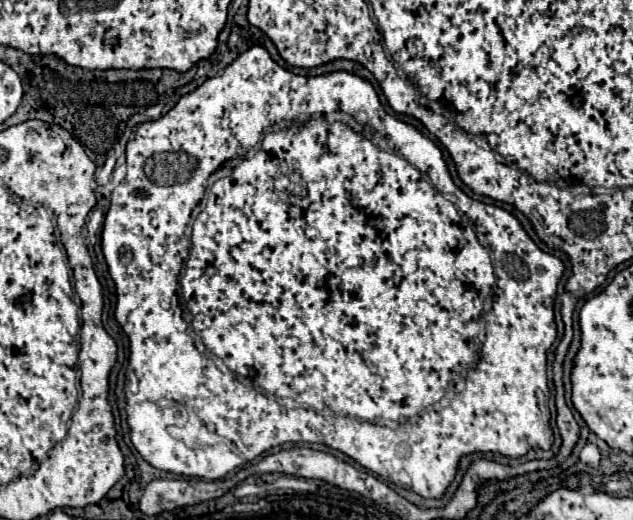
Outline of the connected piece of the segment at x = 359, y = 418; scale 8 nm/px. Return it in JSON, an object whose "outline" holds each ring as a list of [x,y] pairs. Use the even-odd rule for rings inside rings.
{"outline":[[[252,45],[252,47],[248,47],[248,49],[246,49],[246,51],[244,51],[244,53],[240,53],[240,55],[238,55],[238,57],[236,57],[236,59],[234,59],[234,61],[232,61],[232,63],[230,63],[230,65],[228,65],[228,67],[226,67],[226,69],[224,69],[224,71],[222,71],[222,73],[218,73],[218,75],[216,75],[216,77],[210,77],[210,79],[206,79],[206,81],[204,81],[204,83],[202,83],[202,85],[200,85],[200,87],[196,87],[196,89],[194,89],[194,91],[190,91],[190,93],[188,93],[188,95],[182,95],[182,97],[180,97],[180,99],[178,99],[178,103],[176,103],[176,105],[174,105],[174,107],[172,107],[172,109],[170,109],[170,111],[168,111],[168,113],[166,113],[166,115],[162,115],[162,117],[160,117],[160,119],[156,119],[156,121],[146,121],[146,123],[138,123],[138,125],[136,125],[136,127],[134,127],[134,137],[132,137],[132,139],[130,139],[130,141],[128,141],[128,143],[126,143],[126,167],[128,167],[128,171],[126,171],[126,177],[124,177],[124,181],[122,181],[122,183],[120,183],[120,185],[118,185],[118,187],[116,187],[116,189],[114,189],[114,191],[112,191],[112,199],[110,199],[110,209],[108,209],[108,213],[106,213],[106,219],[104,219],[104,227],[102,227],[102,239],[100,239],[100,243],[102,243],[102,253],[104,253],[104,259],[106,259],[106,265],[108,265],[108,271],[110,271],[110,277],[112,277],[112,279],[114,279],[114,283],[116,283],[116,297],[118,297],[118,301],[116,301],[116,313],[114,313],[114,315],[116,315],[116,321],[118,321],[118,323],[120,323],[120,325],[122,325],[122,329],[124,329],[124,331],[126,331],[126,335],[128,335],[128,339],[132,339],[132,341],[130,341],[130,357],[128,357],[128,369],[126,369],[126,385],[124,385],[124,393],[126,393],[126,421],[128,421],[128,427],[130,427],[130,441],[132,441],[132,445],[134,445],[134,447],[136,447],[136,451],[138,451],[138,453],[140,453],[140,455],[142,455],[142,457],[144,457],[144,461],[148,461],[148,463],[150,463],[150,465],[152,465],[152,467],[156,467],[156,469],[162,469],[162,471],[170,471],[170,473],[176,473],[176,475],[186,475],[186,477],[200,477],[200,479],[222,479],[222,477],[226,477],[226,475],[228,475],[228,473],[230,473],[230,471],[232,471],[232,469],[236,469],[236,467],[240,467],[240,465],[244,465],[244,463],[248,463],[248,461],[252,461],[252,459],[256,459],[256,457],[258,457],[258,455],[262,455],[262,453],[264,453],[264,451],[270,451],[270,449],[272,449],[272,447],[278,447],[278,445],[284,445],[284,443],[322,443],[322,445],[328,445],[328,447],[332,447],[332,449],[336,449],[336,451],[340,451],[340,453],[344,453],[344,455],[348,455],[348,457],[350,457],[350,459],[354,459],[354,461],[356,461],[356,463],[360,463],[360,465],[362,465],[362,467],[366,467],[366,469],[370,469],[370,471],[372,471],[372,473],[376,473],[376,475],[380,475],[380,477],[388,477],[388,479],[390,479],[390,481],[392,481],[392,483],[394,483],[394,485],[400,485],[400,487],[406,487],[406,489],[410,489],[410,491],[414,491],[414,493],[418,493],[418,495],[422,495],[422,497],[428,497],[428,499],[440,499],[440,497],[442,497],[442,495],[444,495],[444,493],[446,493],[446,489],[448,489],[448,485],[450,485],[450,483],[452,483],[452,481],[454,481],[454,477],[456,477],[456,471],[458,471],[458,463],[460,463],[460,459],[462,459],[462,455],[470,455],[470,453],[488,453],[488,451],[494,451],[494,453],[502,453],[502,455],[506,455],[506,457],[512,457],[512,459],[518,459],[518,457],[524,457],[524,455],[526,455],[526,453],[528,453],[528,451],[530,451],[530,449],[532,449],[532,447],[540,447],[540,449],[544,449],[544,451],[548,451],[548,449],[550,449],[550,447],[552,447],[552,443],[554,443],[554,433],[552,433],[552,427],[550,427],[550,409],[548,409],[548,397],[550,397],[550,391],[548,391],[548,377],[546,377],[546,351],[548,351],[548,349],[550,349],[550,347],[552,347],[552,343],[554,343],[554,341],[556,341],[556,335],[558,335],[558,333],[556,333],[556,321],[554,321],[554,297],[556,297],[556,289],[558,289],[558,283],[560,283],[560,277],[562,277],[562,273],[564,273],[564,263],[562,263],[562,259],[558,259],[558,257],[556,257],[556,255],[552,255],[552,253],[544,253],[544,251],[542,251],[542,249],[540,249],[540,247],[538,247],[538,245],[536,245],[536,243],[534,243],[534,241],[532,241],[532,239],[530,239],[530,235],[528,235],[528,233],[526,233],[526,231],[524,231],[524,227],[522,227],[522,223],[520,223],[520,221],[518,221],[518,219],[516,219],[516,217],[514,217],[514,215],[512,215],[512,213],[508,213],[508,211],[506,211],[506,209],[502,209],[502,207],[498,207],[498,205],[490,205],[490,203],[484,203],[484,201],[476,201],[476,199],[472,199],[472,197],[468,197],[468,195],[464,195],[464,193],[462,193],[462,189],[460,189],[460,187],[456,187],[456,183],[454,183],[454,181],[452,181],[452,175],[450,175],[450,171],[448,171],[448,167],[446,167],[446,161],[444,161],[444,157],[442,157],[442,151],[440,151],[440,147],[438,147],[438,145],[436,145],[436,143],[434,143],[434,141],[432,141],[432,139],[428,139],[428,137],[426,137],[426,135],[424,135],[424,133],[420,133],[420,131],[418,131],[418,129],[416,129],[416,127],[412,127],[412,125],[408,125],[408,123],[404,123],[404,121],[400,121],[400,119],[396,119],[396,117],[392,117],[392,115],[388,115],[388,113],[386,113],[386,111],[384,111],[384,107],[382,107],[382,103],[380,103],[380,99],[378,99],[378,93],[376,93],[376,89],[374,89],[374,87],[372,87],[372,83],[370,83],[370,81],[368,81],[368,79],[364,79],[364,77],[358,77],[358,75],[352,75],[352,73],[346,73],[346,71],[334,71],[334,73],[324,73],[324,75],[316,75],[316,77],[304,77],[304,75],[294,75],[294,73],[292,73],[292,71],[288,71],[288,69],[282,69],[282,67],[280,67],[280,65],[278,65],[278,63],[276,63],[276,61],[272,61],[272,57],[270,57],[270,55],[268,55],[268,51],[266,51],[266,49],[264,49],[264,47],[262,47],[262,45]],[[322,113],[329,113],[329,114],[326,114],[326,115],[325,115],[325,118],[326,118],[326,120],[327,120],[327,121],[324,121],[324,119],[322,119],[322,117],[318,117],[318,119],[308,119],[308,121],[304,121],[304,117],[314,117],[314,115],[322,115]],[[276,121],[284,121],[284,123],[302,123],[302,125],[288,125],[288,127],[284,127],[284,129],[278,129],[278,131],[270,131],[270,133],[266,133],[266,129],[268,129],[268,127],[270,127],[270,125],[272,125],[272,123],[276,123]],[[363,127],[366,127],[366,129],[370,129],[370,133],[384,133],[384,135],[388,135],[388,139],[390,139],[390,145],[394,145],[394,147],[396,147],[396,151],[398,151],[398,153],[400,153],[400,155],[398,155],[398,153],[392,153],[392,151],[384,151],[384,149],[380,149],[380,147],[376,147],[376,145],[374,145],[374,143],[372,143],[372,141],[370,141],[370,137],[368,137],[368,133],[364,133],[364,131],[362,131],[362,130],[363,130]],[[254,149],[256,149],[256,153],[254,153],[254,155],[252,155],[252,157],[250,157],[250,159],[242,159],[242,160],[240,160],[240,161],[239,161],[239,163],[236,163],[236,164],[234,164],[234,165],[233,165],[233,167],[232,167],[232,166],[229,166],[229,167],[228,167],[228,168],[227,168],[227,173],[228,173],[228,174],[225,174],[225,175],[224,175],[224,170],[219,170],[219,171],[218,171],[218,172],[217,172],[217,174],[216,174],[216,175],[215,175],[215,177],[213,177],[213,178],[211,178],[211,180],[210,180],[210,183],[209,183],[209,186],[208,186],[208,179],[210,179],[210,175],[212,175],[212,173],[214,173],[214,171],[216,171],[216,169],[218,169],[218,167],[220,167],[220,165],[222,165],[222,163],[224,163],[224,161],[226,161],[226,159],[230,159],[230,157],[244,157],[244,155],[250,155],[250,153],[252,153],[252,151],[254,151]],[[440,191],[442,191],[442,193],[444,193],[444,195],[456,195],[456,205],[458,205],[458,208],[459,208],[459,210],[460,210],[460,211],[461,211],[461,212],[462,212],[462,213],[460,213],[460,211],[458,211],[458,209],[456,209],[456,205],[454,205],[454,203],[452,203],[452,201],[448,201],[448,199],[446,199],[446,197],[444,197],[444,195],[442,195],[442,193],[440,193]],[[466,216],[467,216],[467,217],[468,217],[468,218],[469,218],[469,219],[470,219],[470,220],[471,220],[471,222],[472,222],[472,224],[473,224],[473,225],[475,225],[475,226],[482,226],[482,231],[484,231],[484,235],[486,235],[486,237],[488,237],[488,243],[490,243],[490,251],[492,251],[492,257],[490,257],[490,251],[488,251],[488,249],[486,249],[486,247],[484,247],[484,245],[480,245],[480,241],[478,241],[478,237],[476,237],[476,231],[474,231],[474,229],[470,229],[470,223],[466,223]],[[178,271],[180,271],[180,275],[179,275],[179,287],[180,287],[180,288],[179,288],[179,294],[180,294],[180,296],[181,296],[181,297],[182,297],[182,303],[184,303],[184,307],[186,307],[186,309],[188,309],[188,311],[190,311],[190,315],[192,315],[192,321],[190,321],[190,324],[189,324],[189,325],[188,325],[188,321],[186,321],[186,319],[184,319],[184,313],[182,313],[182,309],[180,309],[180,299],[178,299],[178,295],[176,295],[176,289],[178,289],[178,285],[176,285],[176,273],[178,273]],[[496,277],[498,277],[498,289],[496,289],[496,297],[494,297],[494,305],[492,305],[492,313],[490,313],[490,321],[488,321],[488,323],[486,323],[486,343],[484,343],[484,347],[482,347],[482,353],[480,353],[480,341],[478,341],[478,333],[480,333],[480,325],[478,325],[478,317],[480,317],[480,313],[482,313],[482,307],[484,307],[484,301],[486,301],[486,297],[488,297],[488,295],[490,295],[490,291],[492,291],[492,289],[494,289],[494,283],[496,283]],[[478,353],[480,353],[480,361],[478,361],[478,363],[476,363],[476,365],[474,365],[474,369],[472,369],[472,371],[470,371],[470,373],[468,373],[468,375],[466,375],[466,377],[462,377],[462,379],[460,379],[460,381],[458,381],[458,383],[456,383],[456,389],[454,389],[454,397],[452,397],[452,401],[450,401],[450,405],[448,405],[448,407],[444,407],[444,409],[442,409],[442,411],[434,411],[434,403],[440,403],[440,401],[442,401],[442,397],[444,397],[444,395],[446,395],[446,393],[448,393],[448,387],[450,387],[450,385],[452,385],[452,381],[454,381],[454,379],[458,379],[458,377],[460,377],[460,375],[462,375],[462,373],[464,373],[464,371],[466,371],[466,369],[468,369],[468,367],[470,367],[470,365],[472,365],[472,363],[474,363],[474,359],[476,359],[476,357],[478,357]]]}

